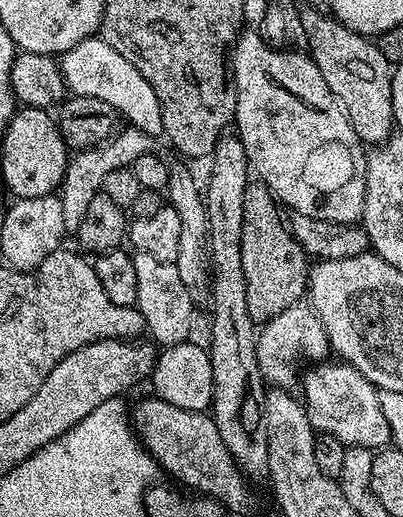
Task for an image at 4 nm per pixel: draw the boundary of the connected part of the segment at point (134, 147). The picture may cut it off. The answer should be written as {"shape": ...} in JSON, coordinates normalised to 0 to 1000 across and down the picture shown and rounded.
{"shape":[[[328,242],[308,250],[313,253],[293,251],[285,265],[270,267],[241,284],[194,290],[174,306],[171,323],[161,329],[161,340],[146,364],[156,389],[156,435],[164,449],[186,451],[206,435],[206,424],[216,420],[216,404],[226,404],[226,389],[251,369],[266,335],[275,335],[283,327],[328,323],[337,308],[382,290],[382,263],[355,257],[342,246]]]}

